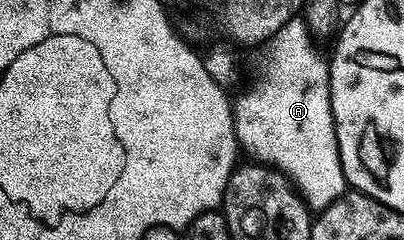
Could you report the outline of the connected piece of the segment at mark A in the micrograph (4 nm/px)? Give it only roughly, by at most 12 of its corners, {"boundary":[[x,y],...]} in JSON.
{"boundary":[[304,17],[233,107],[239,147],[311,211],[347,193],[330,64]]}

